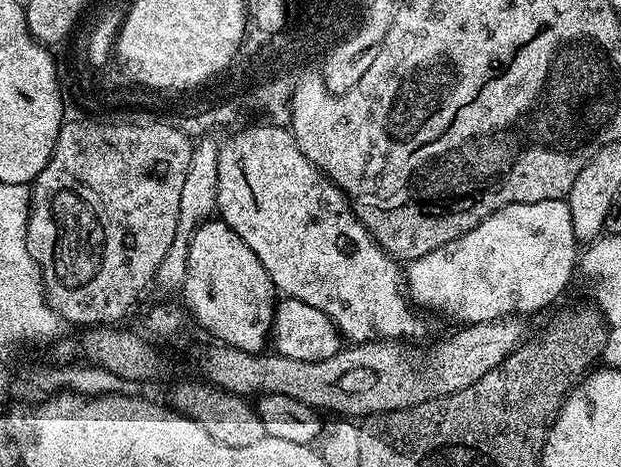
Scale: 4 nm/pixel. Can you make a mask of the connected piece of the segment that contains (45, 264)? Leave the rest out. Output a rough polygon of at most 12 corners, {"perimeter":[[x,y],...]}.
{"perimeter":[[120,112],[62,125],[27,248],[66,323],[157,277],[194,143]]}

